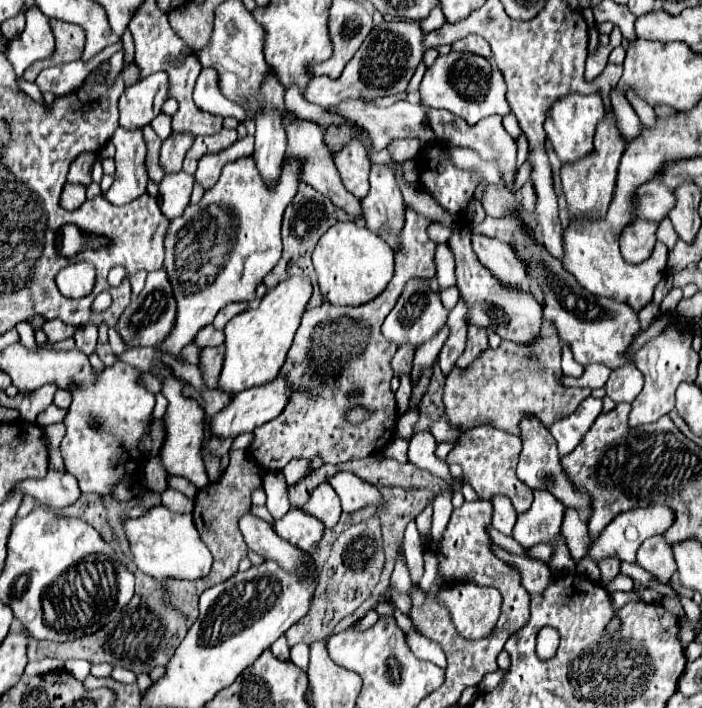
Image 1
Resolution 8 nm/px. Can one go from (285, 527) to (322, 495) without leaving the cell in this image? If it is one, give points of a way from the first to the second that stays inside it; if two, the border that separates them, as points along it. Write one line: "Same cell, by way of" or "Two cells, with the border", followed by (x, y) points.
Two cells, with the border (301, 508), (303, 511), (306, 511), (308, 514), (310, 514), (311, 517), (318, 518), (318, 520), (324, 525), (325, 529)

